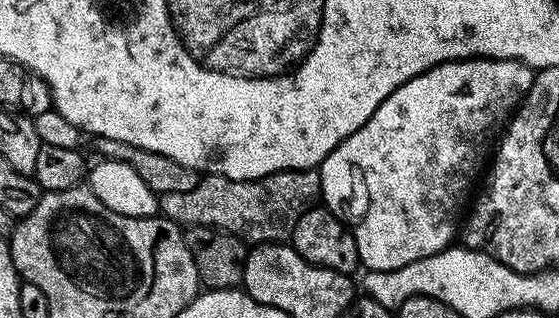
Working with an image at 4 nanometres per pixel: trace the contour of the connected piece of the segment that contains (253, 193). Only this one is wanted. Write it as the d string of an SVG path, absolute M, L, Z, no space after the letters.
M314 169L281 171L263 179L229 179L223 175L203 174L196 189L161 196L160 211L183 229L215 227L217 231L232 233L247 245L257 245L289 240L296 221L311 211L321 198L322 176Z

